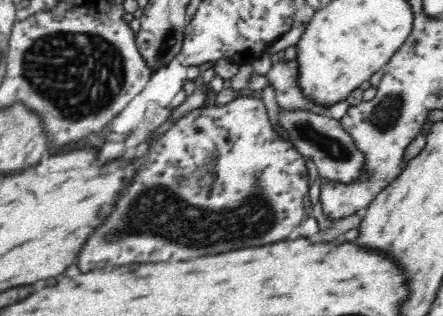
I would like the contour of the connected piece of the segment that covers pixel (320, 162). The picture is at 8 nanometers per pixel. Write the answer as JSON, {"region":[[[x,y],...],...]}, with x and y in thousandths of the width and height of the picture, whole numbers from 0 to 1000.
{"region":[[[630,339],[621,402],[682,497],[709,513],[727,566],[781,579],[810,557],[822,509],[819,491],[804,472],[792,427],[781,421],[770,389],[747,373],[743,361],[727,364],[704,348],[650,348]]]}

